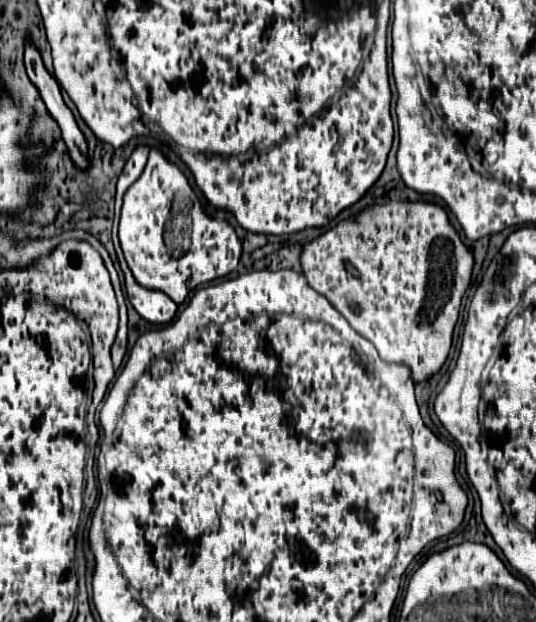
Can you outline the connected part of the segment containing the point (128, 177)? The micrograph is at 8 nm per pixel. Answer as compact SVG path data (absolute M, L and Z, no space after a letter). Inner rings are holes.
M139 146L131 158L127 160L121 176L119 176L119 182L117 182L117 202L115 202L115 228L117 228L117 222L119 222L119 206L121 206L121 198L123 194L127 192L127 188L141 176L143 168L145 168L145 162L147 162L147 154L149 154L149 148L147 146Z

